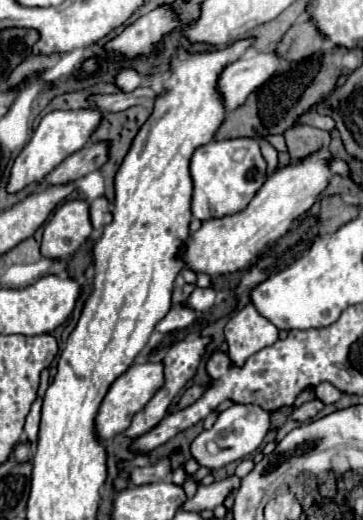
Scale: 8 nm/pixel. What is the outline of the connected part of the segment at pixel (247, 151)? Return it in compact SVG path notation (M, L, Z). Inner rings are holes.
M227 139L211 141L199 147L191 157L191 177L193 177L193 217L207 221L213 217L225 217L239 213L247 207L253 195L267 179L265 159L261 157L259 143L255 139Z

